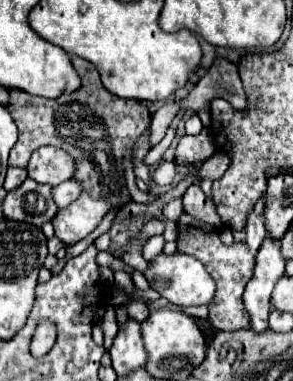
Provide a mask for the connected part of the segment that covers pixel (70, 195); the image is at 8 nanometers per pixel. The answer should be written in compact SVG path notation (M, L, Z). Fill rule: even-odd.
M73 179L65 181L65 183L59 183L55 187L51 187L51 195L53 195L53 201L57 203L59 209L67 207L69 203L73 203L77 199L77 195L81 193L81 185Z

